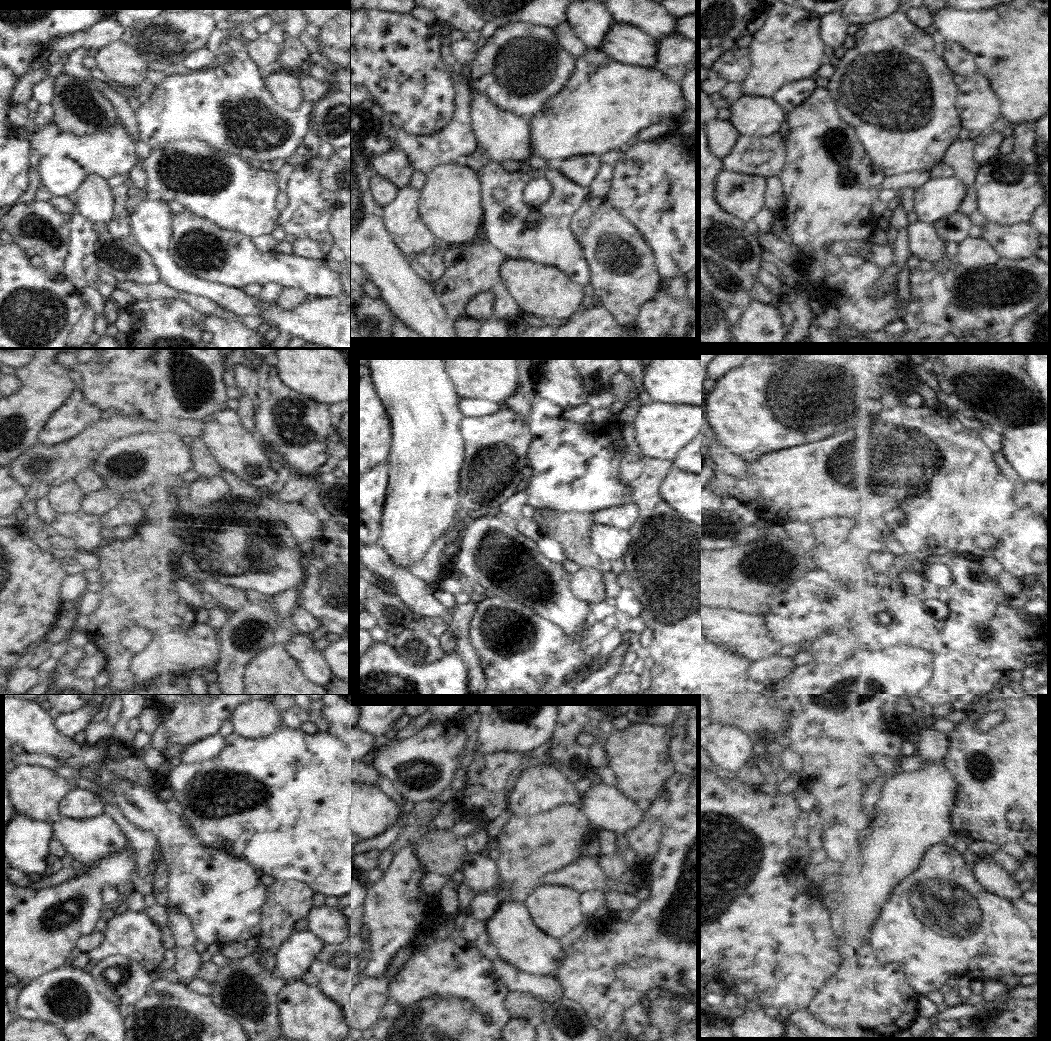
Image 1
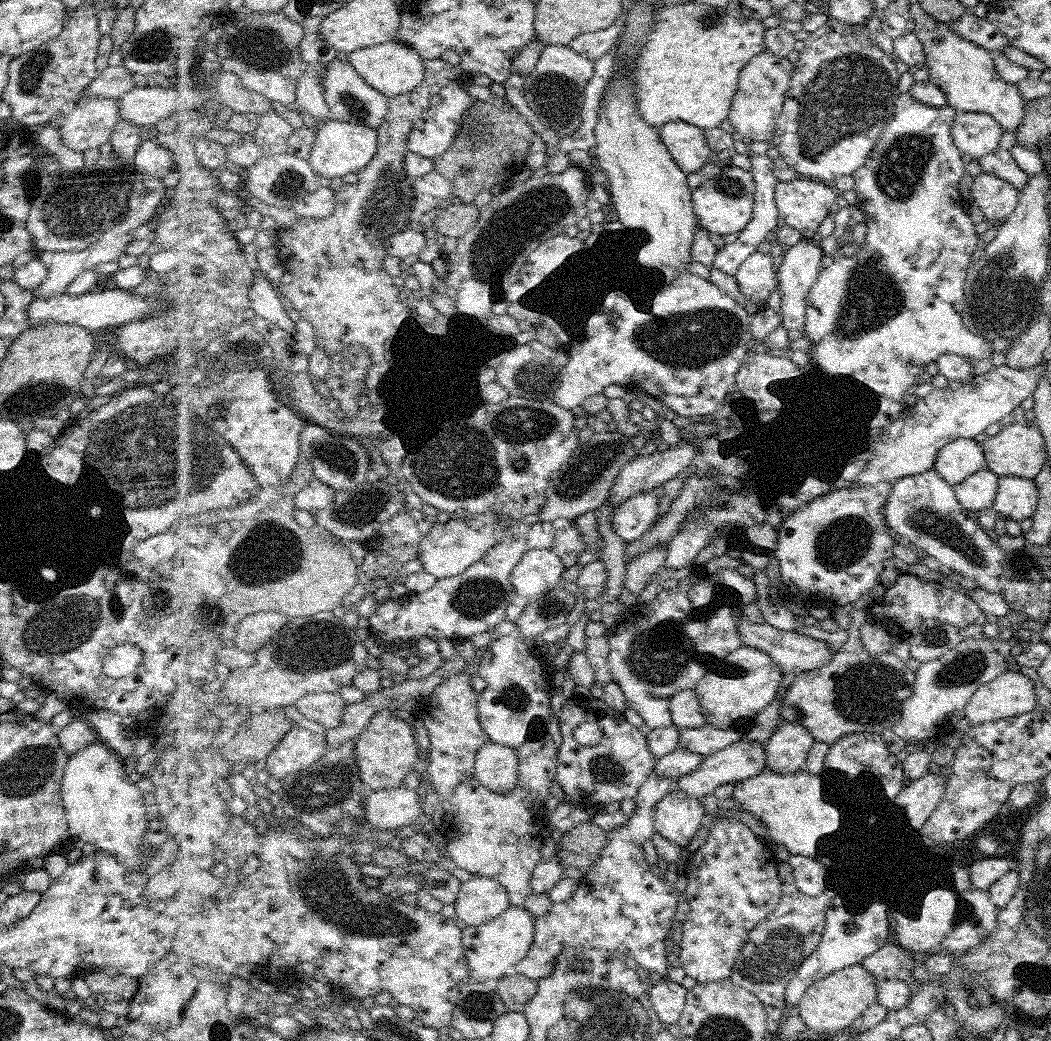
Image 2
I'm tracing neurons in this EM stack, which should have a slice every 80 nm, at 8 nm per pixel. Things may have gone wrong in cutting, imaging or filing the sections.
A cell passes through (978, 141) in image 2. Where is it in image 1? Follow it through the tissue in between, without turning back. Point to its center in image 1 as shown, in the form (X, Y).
(752, 116)

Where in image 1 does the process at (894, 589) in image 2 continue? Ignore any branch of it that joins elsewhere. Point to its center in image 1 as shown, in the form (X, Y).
(134, 934)

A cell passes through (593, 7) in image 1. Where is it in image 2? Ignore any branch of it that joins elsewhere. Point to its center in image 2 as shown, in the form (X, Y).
(786, 750)

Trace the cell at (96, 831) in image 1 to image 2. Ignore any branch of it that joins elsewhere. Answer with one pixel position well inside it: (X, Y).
(976, 493)

